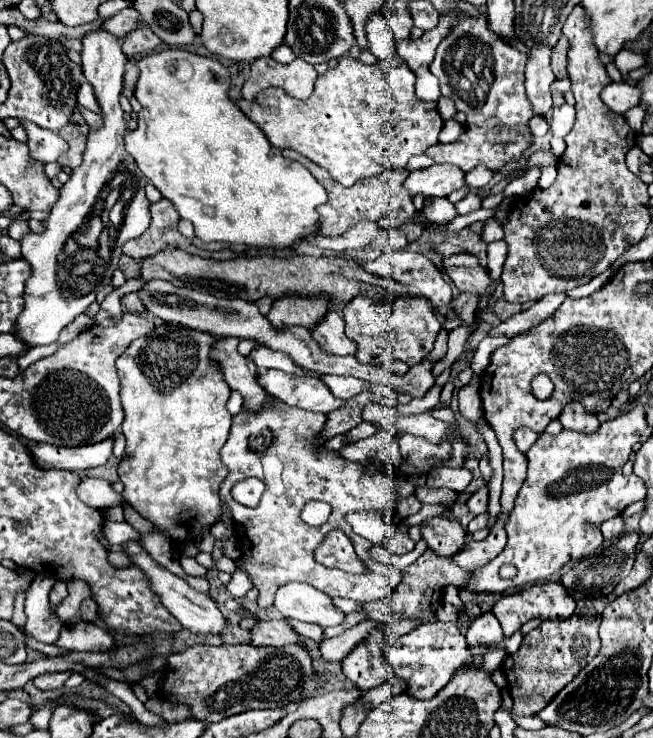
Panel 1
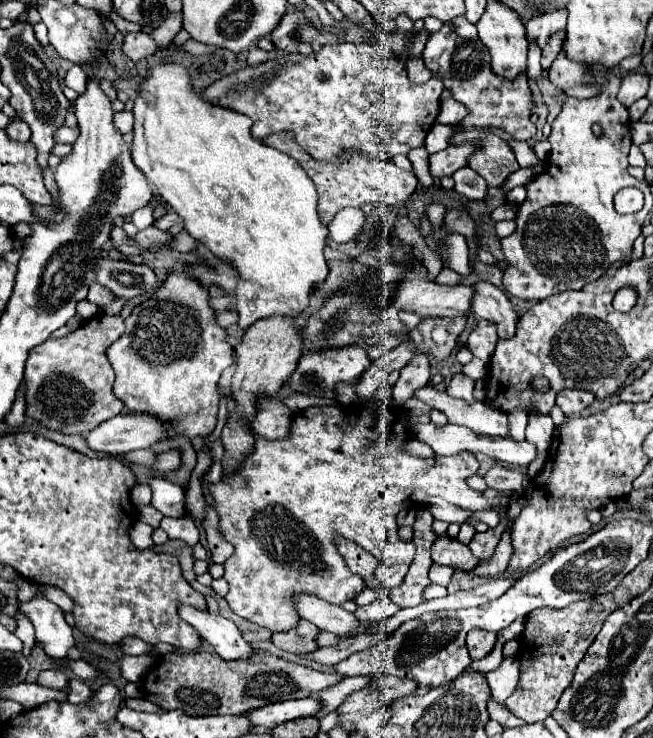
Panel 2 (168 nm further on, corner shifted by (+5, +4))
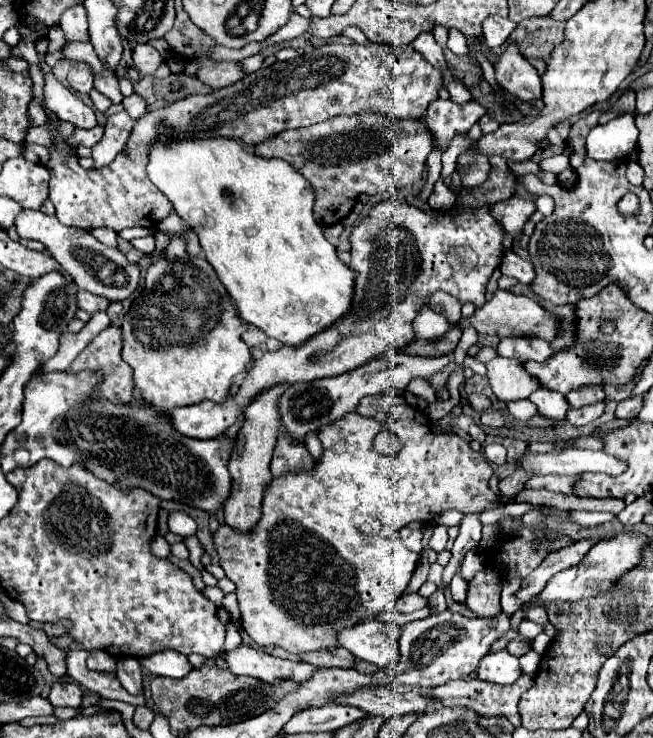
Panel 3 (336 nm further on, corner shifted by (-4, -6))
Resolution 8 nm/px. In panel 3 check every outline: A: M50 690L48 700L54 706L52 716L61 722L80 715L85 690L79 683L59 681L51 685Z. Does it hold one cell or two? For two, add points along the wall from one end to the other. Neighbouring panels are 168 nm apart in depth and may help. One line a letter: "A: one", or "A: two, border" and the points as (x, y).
A: two, border (54, 707), (56, 705), (70, 705), (80, 709)

